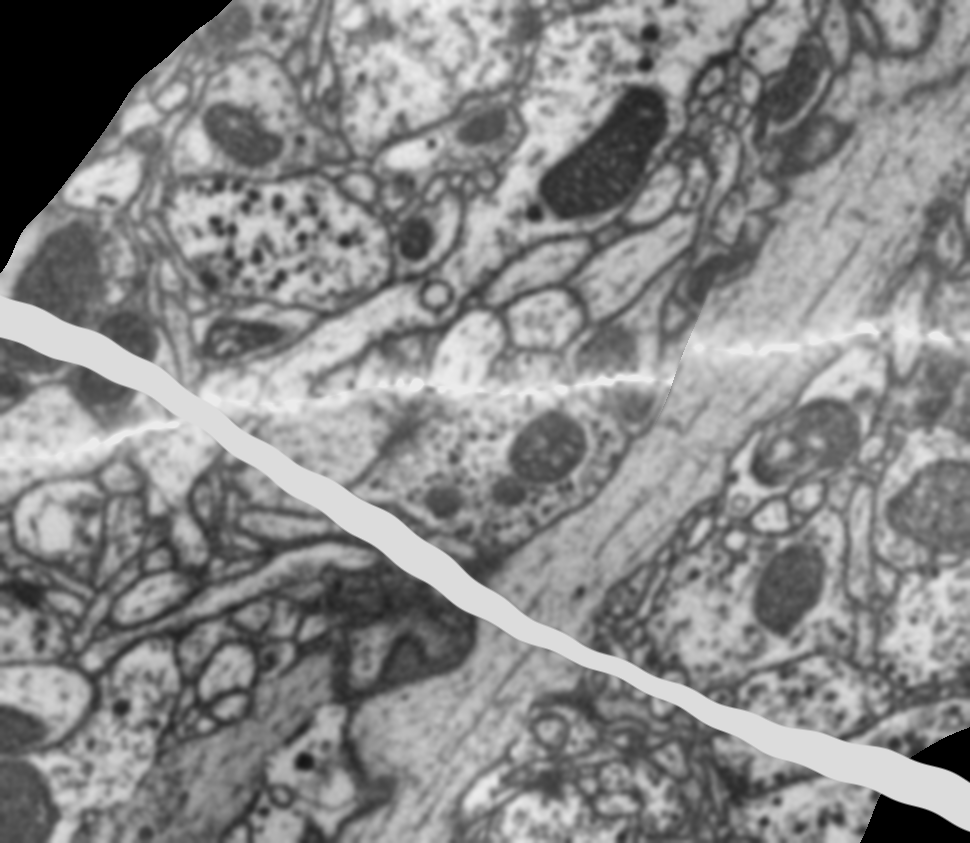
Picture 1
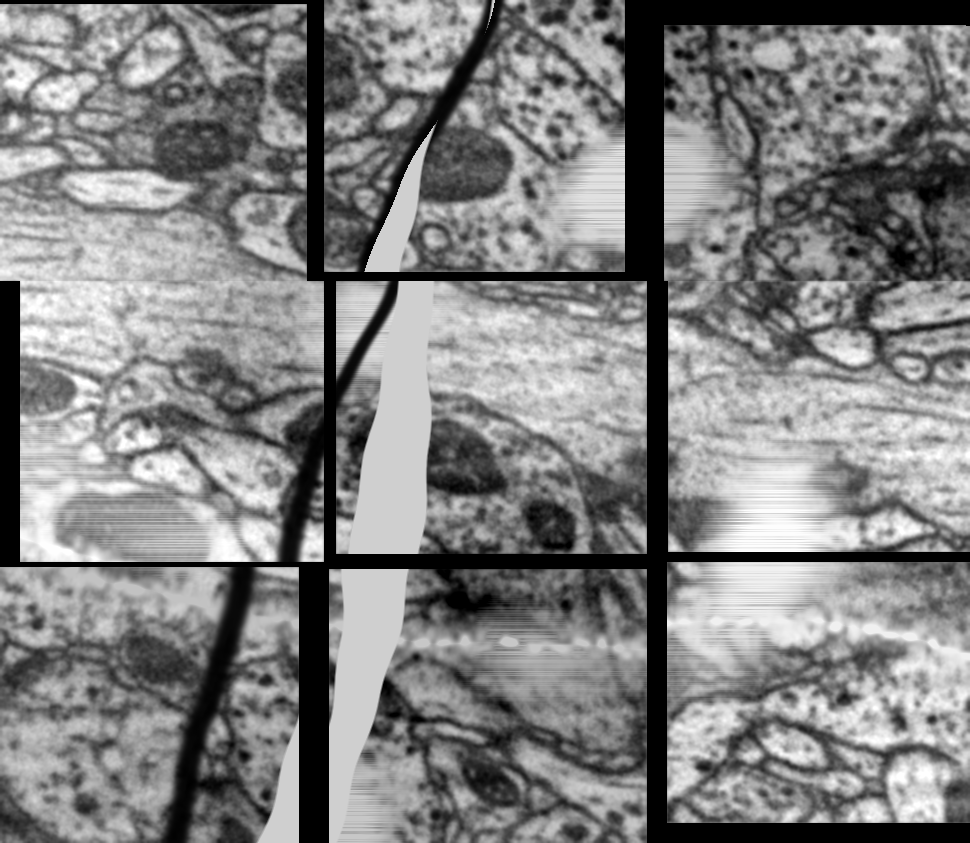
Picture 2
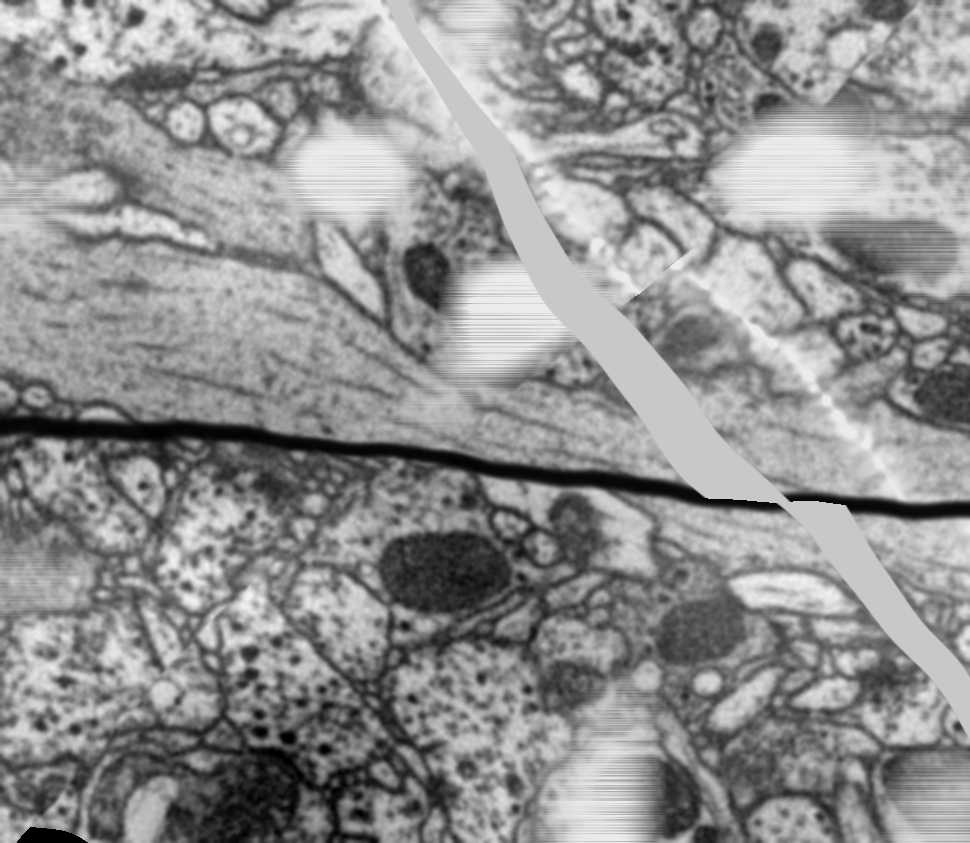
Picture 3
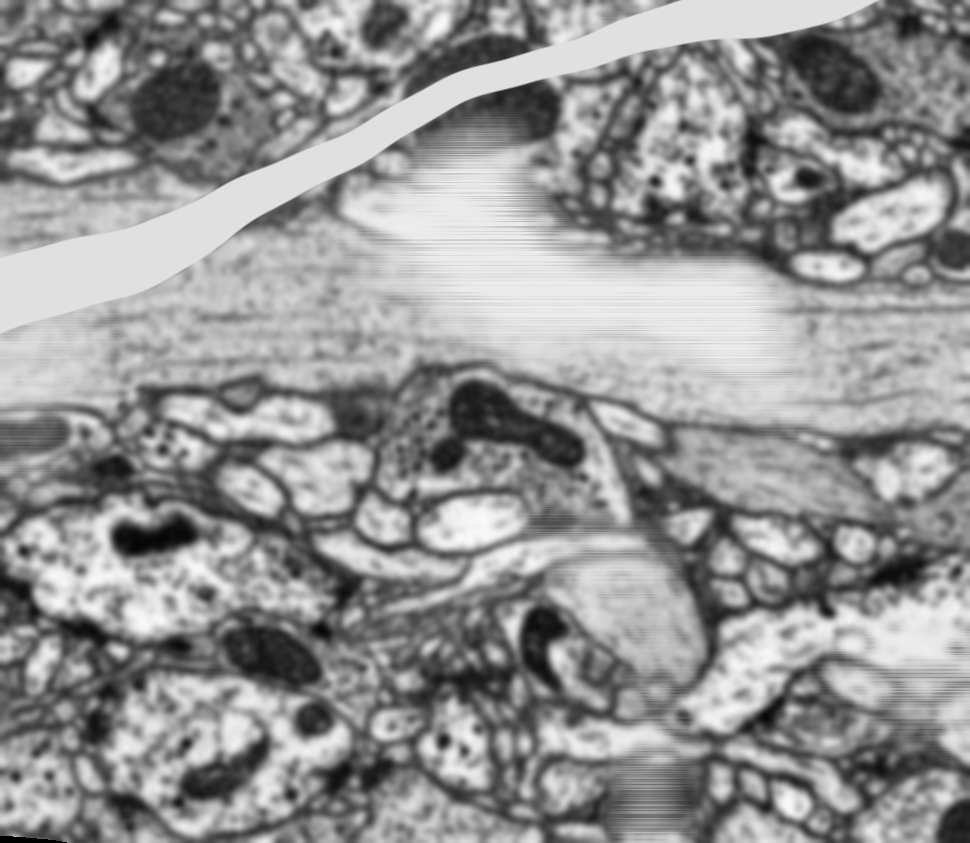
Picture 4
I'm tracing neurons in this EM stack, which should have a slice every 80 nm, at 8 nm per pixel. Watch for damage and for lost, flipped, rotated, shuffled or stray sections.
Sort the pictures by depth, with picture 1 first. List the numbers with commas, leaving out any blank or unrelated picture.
1, 2, 3, 4

